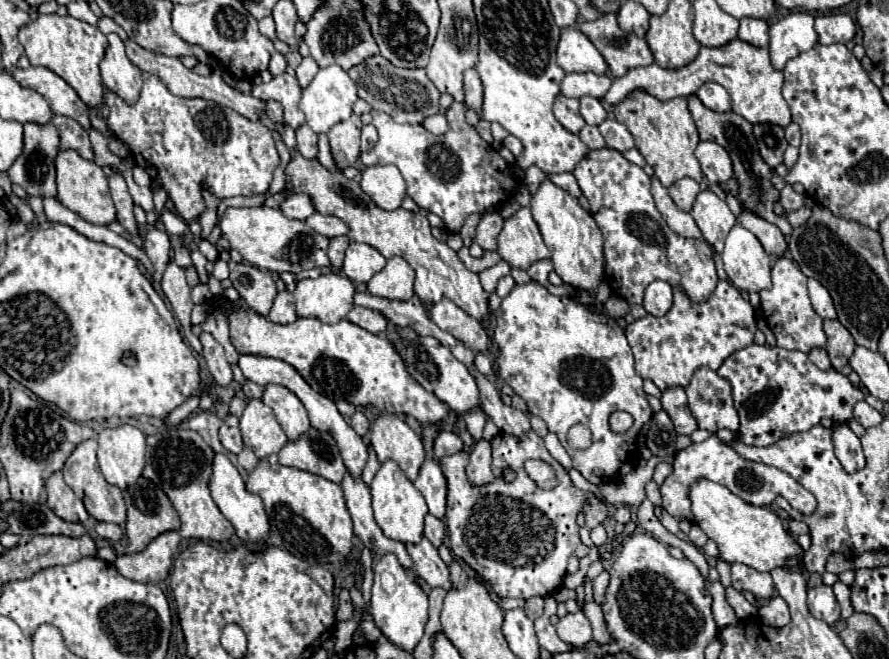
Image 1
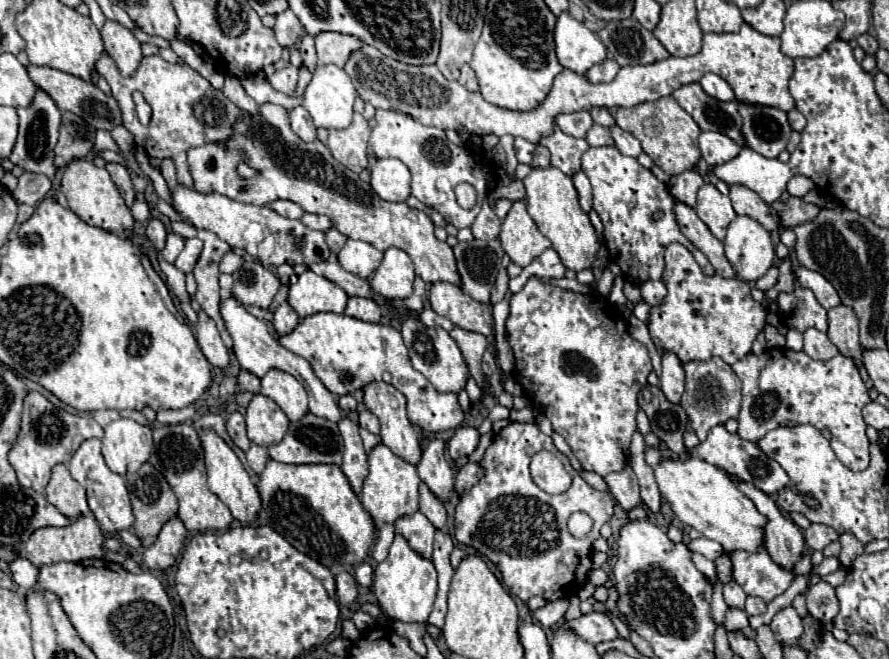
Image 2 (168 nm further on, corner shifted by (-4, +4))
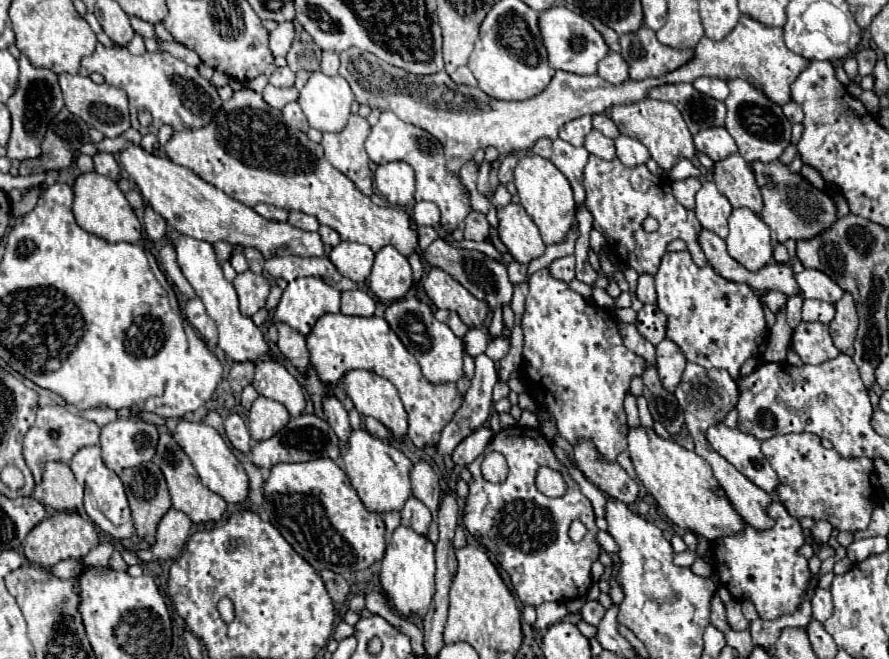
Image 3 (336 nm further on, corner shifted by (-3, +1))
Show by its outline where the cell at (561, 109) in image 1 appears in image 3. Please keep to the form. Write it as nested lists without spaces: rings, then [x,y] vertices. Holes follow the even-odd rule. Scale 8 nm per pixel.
[[[582,116],[582,118],[570,120],[568,124],[562,126],[560,138],[570,142],[572,146],[584,146],[584,138],[586,138],[586,134],[590,130],[592,130],[592,118],[590,116]]]

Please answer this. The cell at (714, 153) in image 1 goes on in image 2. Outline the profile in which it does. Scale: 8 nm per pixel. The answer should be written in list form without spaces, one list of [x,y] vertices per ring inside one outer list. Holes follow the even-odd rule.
[[[713,131],[699,135],[699,149],[701,149],[703,159],[711,167],[717,167],[717,165],[731,161],[741,151],[741,147],[735,141],[731,141],[723,133],[713,133]]]

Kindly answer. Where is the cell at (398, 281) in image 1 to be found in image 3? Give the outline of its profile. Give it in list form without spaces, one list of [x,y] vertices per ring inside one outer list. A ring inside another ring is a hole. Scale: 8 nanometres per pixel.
[[[384,246],[376,252],[376,260],[370,274],[370,290],[384,302],[404,298],[412,286],[412,268],[408,258],[394,246]]]

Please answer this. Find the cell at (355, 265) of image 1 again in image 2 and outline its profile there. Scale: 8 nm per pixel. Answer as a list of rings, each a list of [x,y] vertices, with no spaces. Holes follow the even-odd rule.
[[[347,239],[345,247],[339,251],[337,259],[345,271],[359,275],[363,279],[371,279],[383,261],[383,253],[379,249],[375,249],[371,243]]]

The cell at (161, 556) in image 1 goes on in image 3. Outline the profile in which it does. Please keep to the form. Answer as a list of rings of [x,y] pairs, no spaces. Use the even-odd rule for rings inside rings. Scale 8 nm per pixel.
[[[170,508],[158,522],[156,544],[150,550],[136,551],[136,556],[144,562],[178,558],[190,536],[190,528],[192,528],[190,518],[184,512]]]

